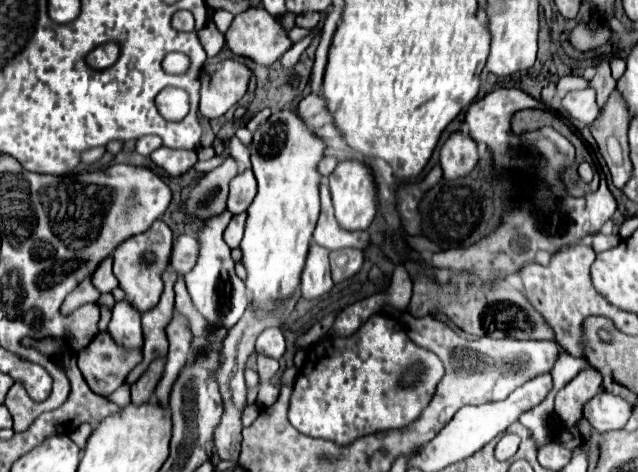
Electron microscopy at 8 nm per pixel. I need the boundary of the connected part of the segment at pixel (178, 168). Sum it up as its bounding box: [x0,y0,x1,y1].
[150,148,196,176]

